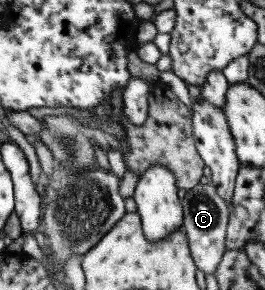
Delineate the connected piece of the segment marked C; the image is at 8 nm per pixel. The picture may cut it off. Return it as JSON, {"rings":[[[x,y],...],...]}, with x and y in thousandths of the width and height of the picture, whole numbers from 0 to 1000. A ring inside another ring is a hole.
{"rings":[[[740,634],[732,645],[698,655],[683,686],[691,759],[679,790],[706,817],[713,872],[743,928],[762,941],[815,934],[815,917],[834,897],[845,866],[849,790],[860,769],[864,724],[842,686],[815,672],[800,634]]]}

